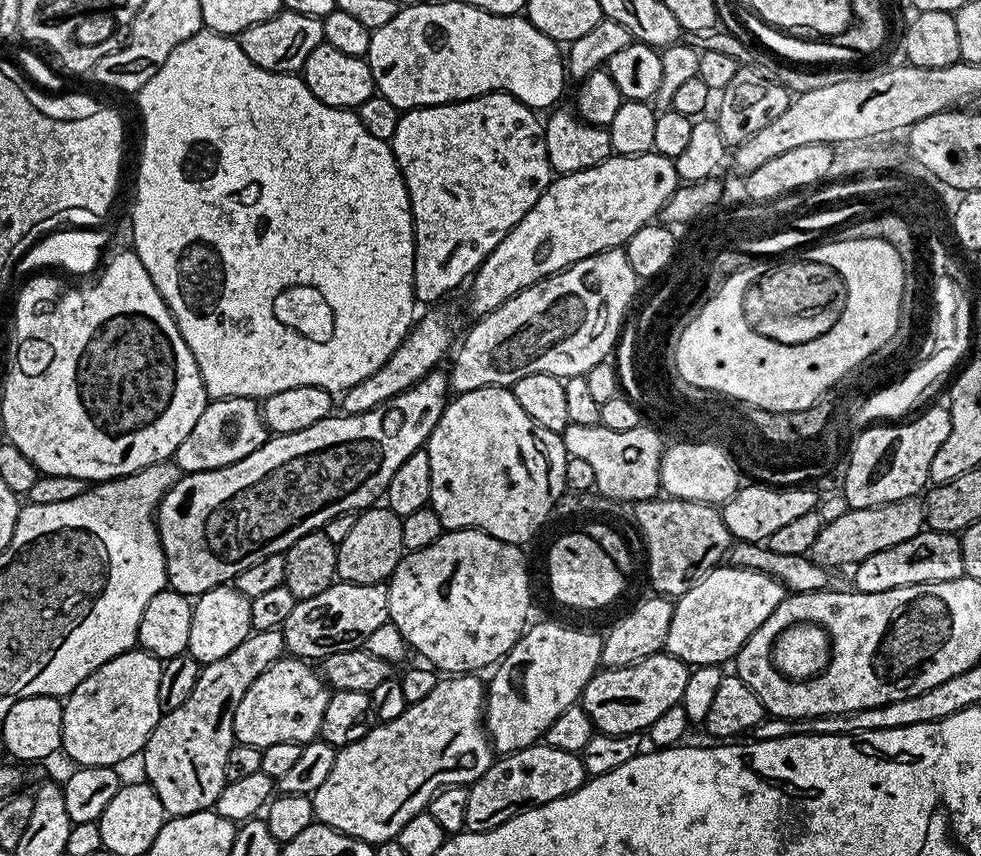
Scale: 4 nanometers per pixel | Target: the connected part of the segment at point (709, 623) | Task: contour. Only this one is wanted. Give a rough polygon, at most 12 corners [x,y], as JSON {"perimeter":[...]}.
{"perimeter":[[714,568],[675,601],[664,647],[724,666],[785,595],[772,576]]}

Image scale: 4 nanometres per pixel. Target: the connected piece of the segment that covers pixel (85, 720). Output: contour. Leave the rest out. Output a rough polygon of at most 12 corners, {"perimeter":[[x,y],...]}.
{"perimeter":[[143,650],[63,701],[63,755],[120,766],[162,715],[162,664]]}

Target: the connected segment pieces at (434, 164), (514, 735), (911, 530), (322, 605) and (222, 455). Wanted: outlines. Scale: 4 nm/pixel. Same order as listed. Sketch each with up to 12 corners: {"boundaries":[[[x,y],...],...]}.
{"boundaries":[[[507,92],[409,108],[390,141],[417,301],[467,281],[554,179]],[[534,624],[486,684],[500,754],[537,743],[601,667],[599,631]],[[916,498],[854,508],[821,527],[810,555],[855,566],[924,527]],[[331,584],[283,626],[293,657],[363,648],[389,623],[388,586]],[[247,395],[212,400],[182,438],[181,473],[225,468],[270,438]]]}

